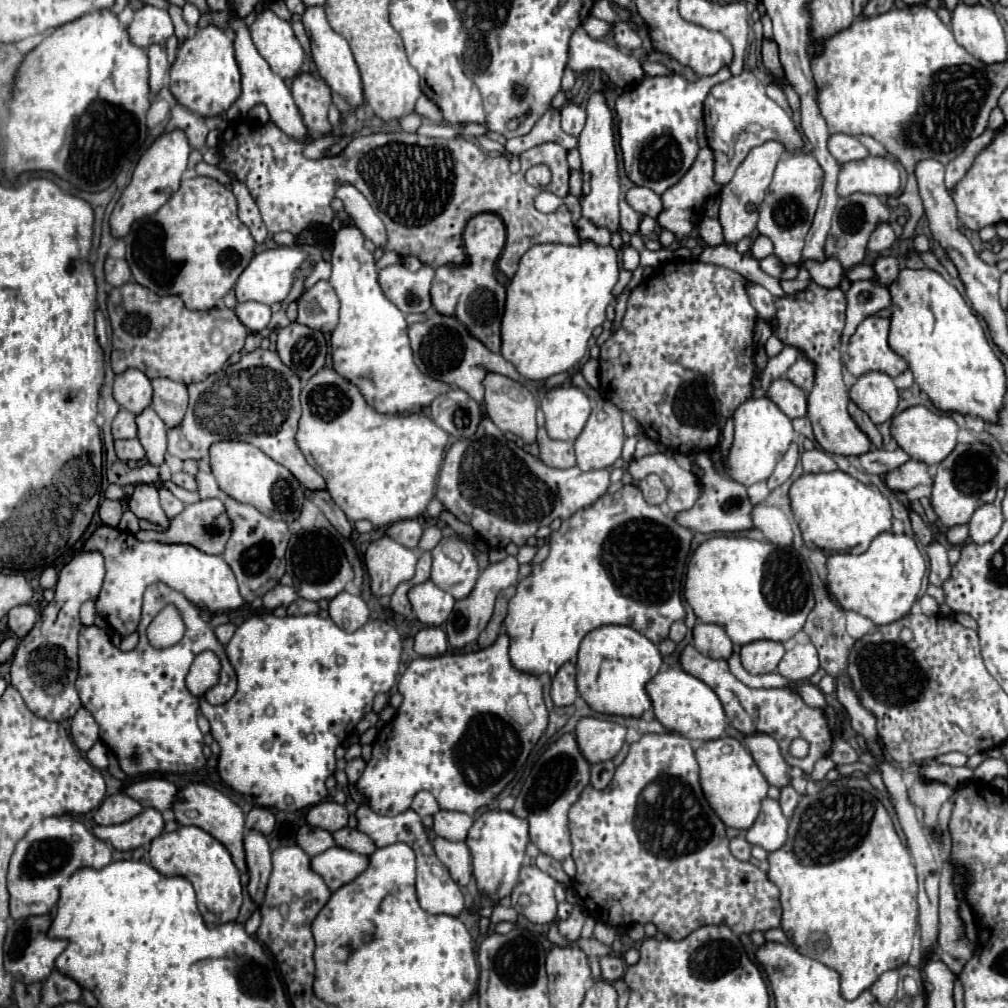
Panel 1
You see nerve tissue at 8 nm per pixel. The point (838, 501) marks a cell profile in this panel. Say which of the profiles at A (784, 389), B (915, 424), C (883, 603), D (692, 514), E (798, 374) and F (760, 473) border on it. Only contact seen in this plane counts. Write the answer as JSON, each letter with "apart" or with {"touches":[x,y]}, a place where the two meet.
{"A":"apart","B":"apart","C":{"touches":[874,538]},"D":"apart","E":"apart","F":"apart"}

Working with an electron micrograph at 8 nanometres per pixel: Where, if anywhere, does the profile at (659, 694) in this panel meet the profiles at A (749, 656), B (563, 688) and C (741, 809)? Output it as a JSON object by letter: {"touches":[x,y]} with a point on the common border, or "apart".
{"A":"apart","B":"apart","C":{"touches":[713,739]}}

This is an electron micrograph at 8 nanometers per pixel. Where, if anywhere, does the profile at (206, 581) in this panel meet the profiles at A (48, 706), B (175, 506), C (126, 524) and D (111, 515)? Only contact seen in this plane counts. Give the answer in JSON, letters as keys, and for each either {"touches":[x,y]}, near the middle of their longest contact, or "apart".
{"A":{"touches":[104,568]},"B":"apart","C":{"touches":[125,530]},"D":{"touches":[110,525]}}

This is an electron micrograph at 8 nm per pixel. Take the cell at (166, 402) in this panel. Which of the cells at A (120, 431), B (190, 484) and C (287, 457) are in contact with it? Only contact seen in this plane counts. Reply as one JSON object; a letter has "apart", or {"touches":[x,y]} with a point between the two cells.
{"A":"apart","B":"apart","C":{"touches":[186,409]}}

